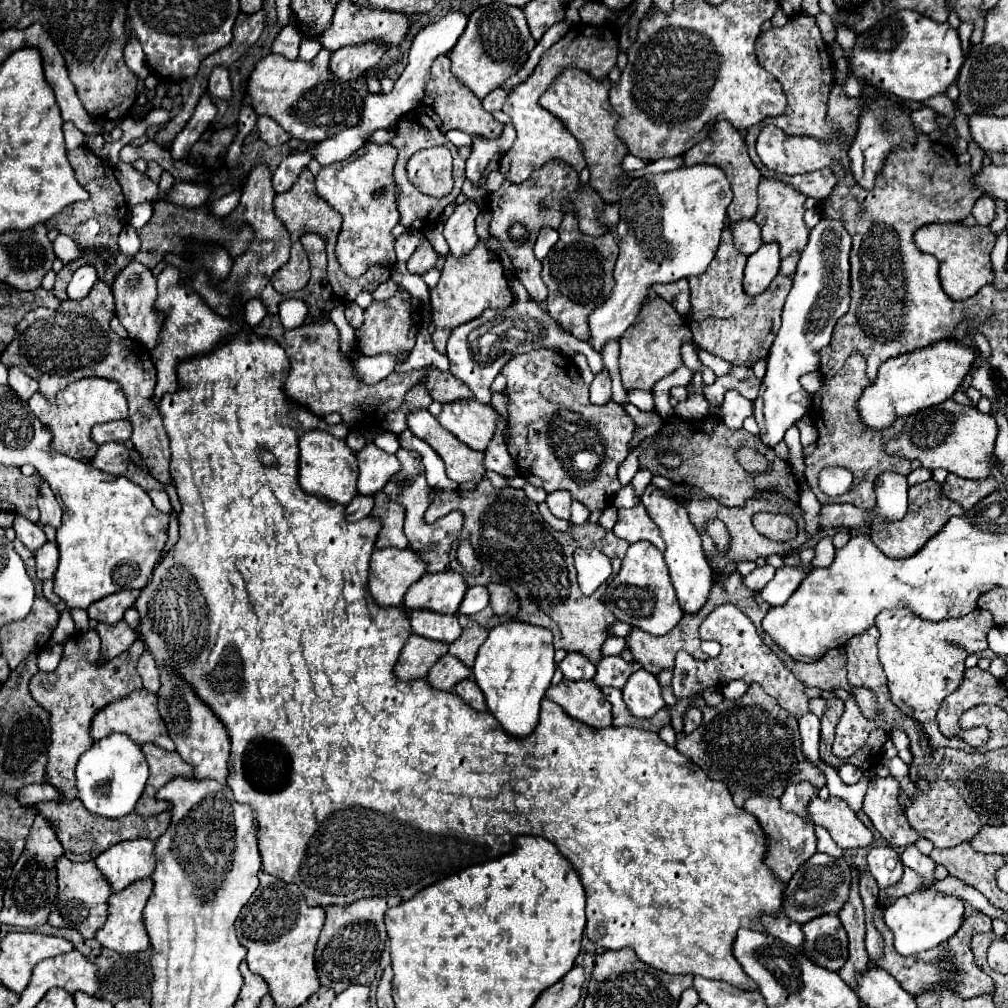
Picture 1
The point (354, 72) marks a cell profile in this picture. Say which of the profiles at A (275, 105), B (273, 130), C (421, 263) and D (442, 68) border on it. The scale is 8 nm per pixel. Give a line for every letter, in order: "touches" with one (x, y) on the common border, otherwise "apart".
A: touches (333, 73)
B: apart
C: apart
D: apart

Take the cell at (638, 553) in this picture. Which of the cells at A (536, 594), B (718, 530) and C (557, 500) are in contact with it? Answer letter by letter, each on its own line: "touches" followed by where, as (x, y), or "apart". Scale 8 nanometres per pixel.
A: touches (610, 610)
B: apart
C: apart

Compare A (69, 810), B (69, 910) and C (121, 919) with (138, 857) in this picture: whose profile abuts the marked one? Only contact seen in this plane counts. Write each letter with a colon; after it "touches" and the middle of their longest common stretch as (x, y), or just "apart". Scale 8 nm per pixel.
A: touches (124, 840)
B: touches (103, 876)
C: touches (131, 884)

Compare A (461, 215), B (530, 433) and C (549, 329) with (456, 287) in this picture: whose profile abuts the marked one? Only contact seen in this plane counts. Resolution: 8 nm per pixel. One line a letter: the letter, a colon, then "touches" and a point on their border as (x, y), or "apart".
A: touches (466, 254)
B: apart
C: touches (482, 312)

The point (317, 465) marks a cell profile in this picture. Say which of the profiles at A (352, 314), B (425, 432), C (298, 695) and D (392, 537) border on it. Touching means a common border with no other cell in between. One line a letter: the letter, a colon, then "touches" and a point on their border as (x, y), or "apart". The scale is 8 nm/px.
A: apart
B: apart
C: touches (297, 466)
D: apart

